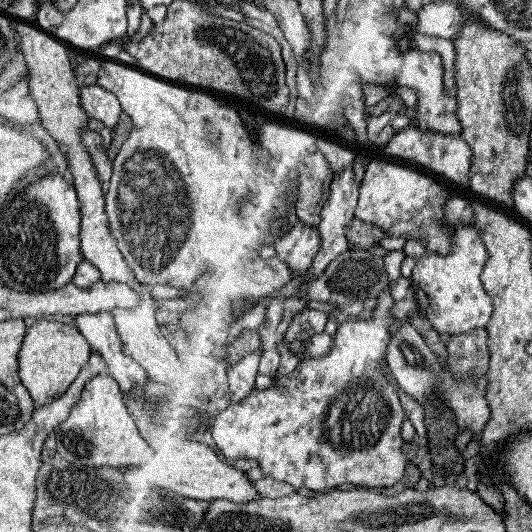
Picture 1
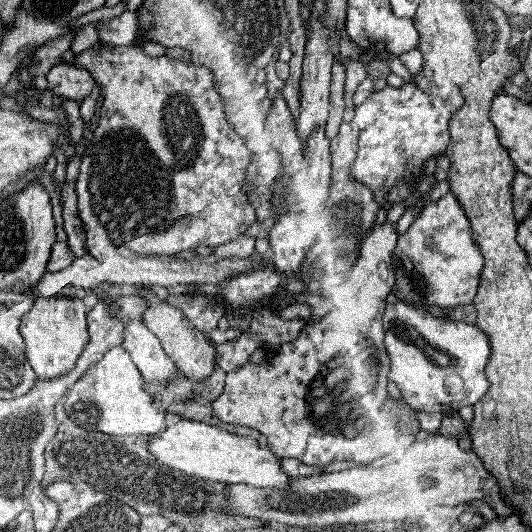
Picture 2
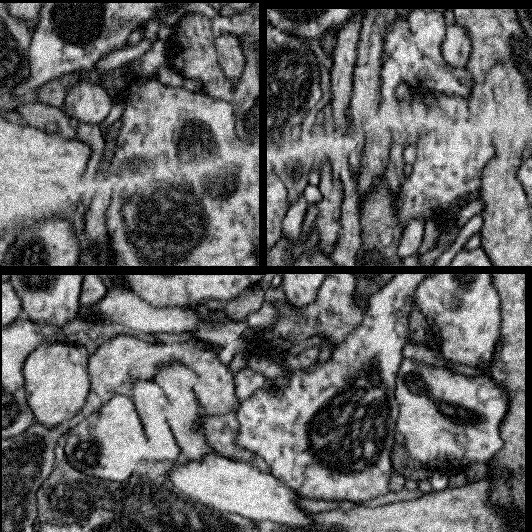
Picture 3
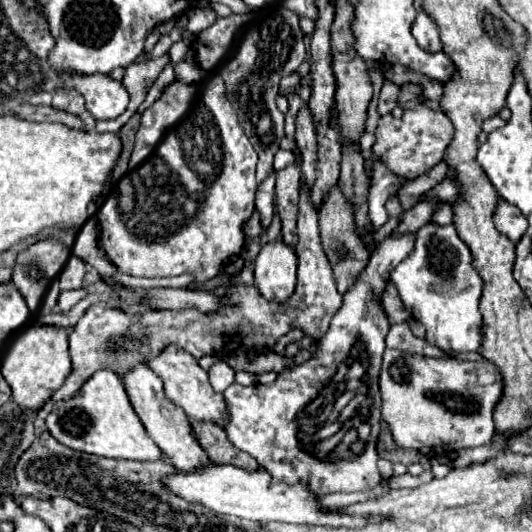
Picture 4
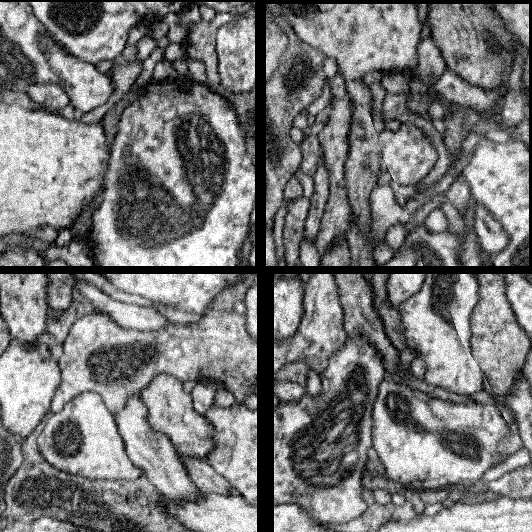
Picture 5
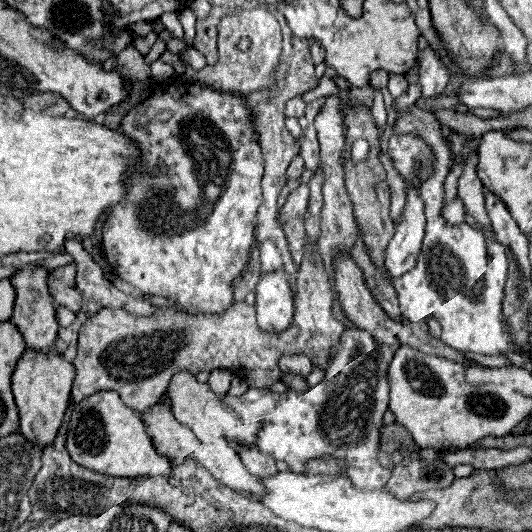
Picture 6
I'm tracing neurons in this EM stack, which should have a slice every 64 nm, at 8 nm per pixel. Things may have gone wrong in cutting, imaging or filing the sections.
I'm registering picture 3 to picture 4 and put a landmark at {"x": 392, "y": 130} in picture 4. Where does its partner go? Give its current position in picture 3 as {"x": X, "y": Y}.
{"x": 436, "y": 147}

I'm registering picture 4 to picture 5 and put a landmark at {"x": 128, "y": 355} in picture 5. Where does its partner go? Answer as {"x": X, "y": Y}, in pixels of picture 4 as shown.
{"x": 139, "y": 333}

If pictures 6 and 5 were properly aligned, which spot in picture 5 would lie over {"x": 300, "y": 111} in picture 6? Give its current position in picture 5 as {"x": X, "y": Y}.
{"x": 307, "y": 124}

